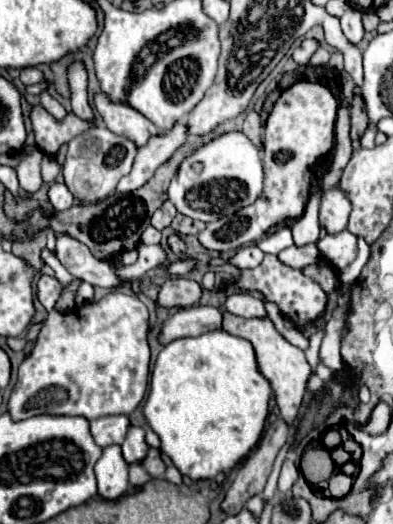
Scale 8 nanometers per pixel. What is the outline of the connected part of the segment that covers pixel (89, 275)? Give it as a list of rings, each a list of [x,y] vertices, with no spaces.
[[[67,234],[57,236],[57,258],[59,262],[79,280],[89,282],[93,286],[103,288],[117,288],[121,286],[121,280],[115,276],[111,264],[107,260],[97,260],[89,248],[75,238],[69,238]]]

